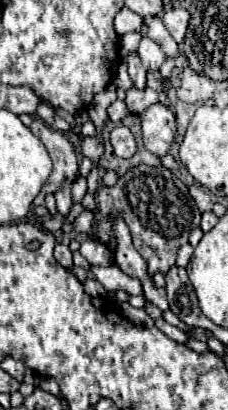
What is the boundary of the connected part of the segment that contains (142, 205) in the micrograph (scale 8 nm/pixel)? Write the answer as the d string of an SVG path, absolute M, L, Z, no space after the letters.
M137 165L117 179L113 187L97 189L97 215L105 219L111 211L123 215L131 229L133 245L147 261L149 275L167 273L169 265L175 265L177 251L189 243L189 233L199 227L201 211L189 195L187 185L175 177L167 167Z

